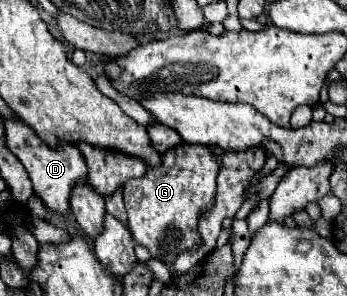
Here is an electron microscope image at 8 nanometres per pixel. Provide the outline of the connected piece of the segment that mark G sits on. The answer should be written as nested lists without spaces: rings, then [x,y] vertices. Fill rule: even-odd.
[[[181,142],[177,148],[163,154],[157,168],[149,168],[141,178],[127,180],[123,184],[123,200],[129,214],[127,226],[135,242],[143,244],[153,258],[167,266],[173,264],[181,252],[197,248],[201,244],[201,236],[197,232],[199,214],[213,206],[217,172],[219,164],[211,148]]]

